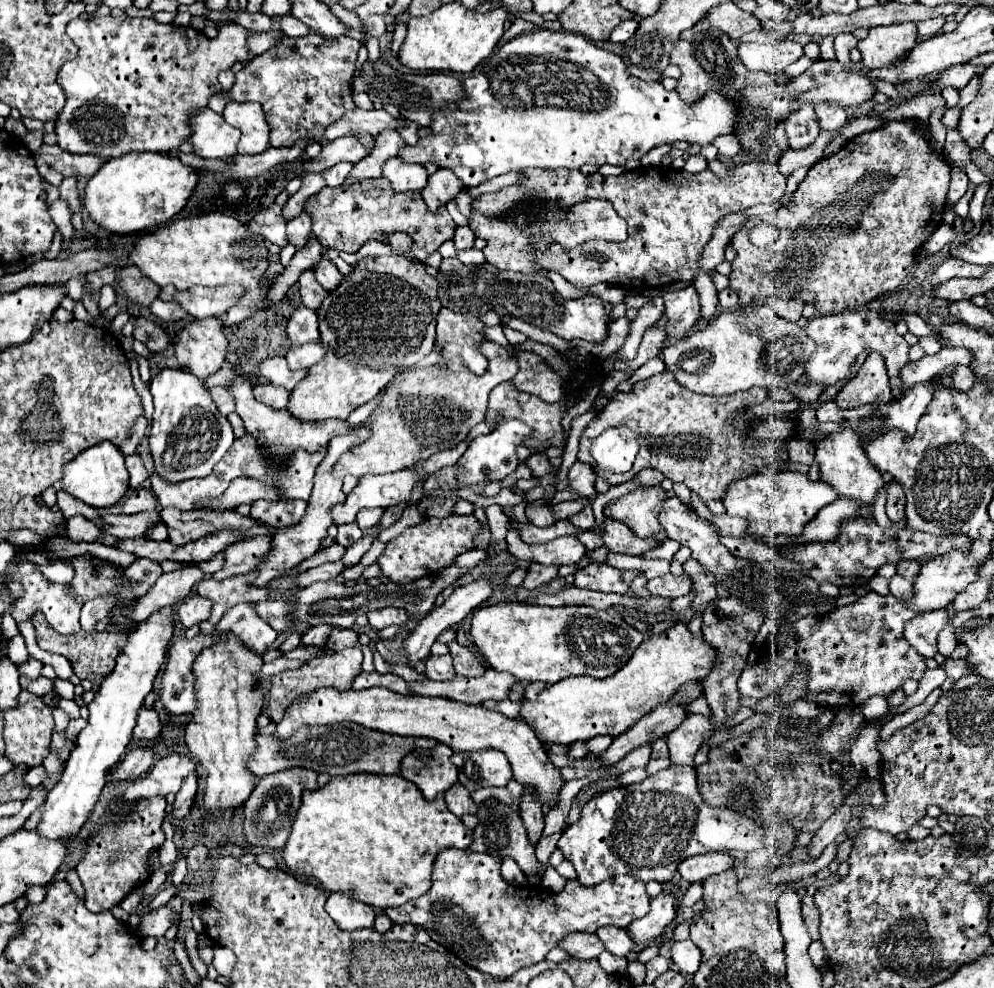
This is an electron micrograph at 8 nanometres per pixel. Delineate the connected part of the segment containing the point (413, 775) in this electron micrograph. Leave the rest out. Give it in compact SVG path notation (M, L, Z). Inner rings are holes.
M438 744L430 750L414 750L402 760L402 776L414 782L426 800L446 792L458 780L458 768L450 762L452 750Z

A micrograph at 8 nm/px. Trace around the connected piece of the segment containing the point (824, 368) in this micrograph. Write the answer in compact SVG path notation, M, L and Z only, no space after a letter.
M860 310L860 312L838 312L838 314L818 316L818 318L810 318L808 326L804 330L816 342L816 350L810 356L810 360L806 362L806 378L808 378L808 382L830 386L830 384L836 384L838 380L844 380L848 376L850 366L854 364L856 356L862 350L870 350L870 352L880 352L884 356L894 398L898 398L902 394L898 372L900 372L900 368L904 364L910 362L908 360L910 346L900 334L896 334L894 324L888 322L888 320L882 320L882 316L878 312Z

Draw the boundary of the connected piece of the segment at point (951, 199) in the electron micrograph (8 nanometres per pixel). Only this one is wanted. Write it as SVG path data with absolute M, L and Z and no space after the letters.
M952 168L950 174L952 178L950 178L950 190L946 194L946 204L956 204L968 190L968 176L964 168Z

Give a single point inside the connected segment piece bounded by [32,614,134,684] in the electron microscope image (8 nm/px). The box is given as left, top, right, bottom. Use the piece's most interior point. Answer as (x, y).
(93, 654)

